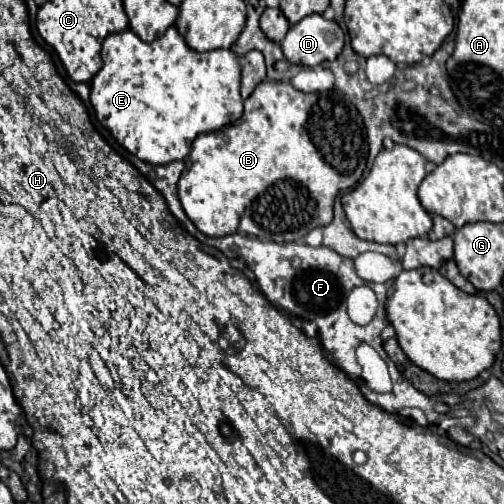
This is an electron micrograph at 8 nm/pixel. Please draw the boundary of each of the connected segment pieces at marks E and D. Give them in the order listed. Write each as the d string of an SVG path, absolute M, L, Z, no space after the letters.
M171 26L161 38L151 44L143 42L131 30L109 34L103 42L101 60L103 68L91 80L91 104L95 108L95 116L127 152L143 162L157 166L183 160L199 134L229 126L243 114L239 94L241 68L237 56L231 50L195 52L185 44L175 26Z
M311 14L289 28L281 50L297 66L333 62L343 50L343 30L337 22L325 20L321 14Z

